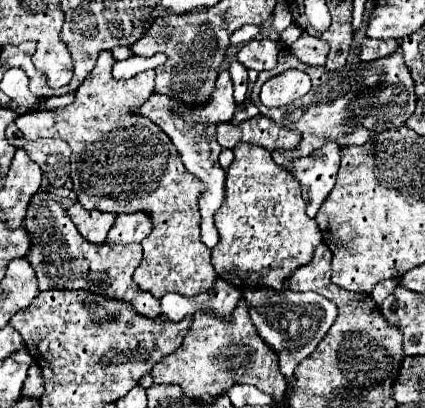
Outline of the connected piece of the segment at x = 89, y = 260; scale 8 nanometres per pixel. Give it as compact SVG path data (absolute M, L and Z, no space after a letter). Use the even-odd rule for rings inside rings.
M40 191L32 197L24 227L34 241L28 261L36 271L40 291L86 289L108 299L126 301L142 317L158 317L160 301L150 297L150 293L138 293L138 289L134 289L132 275L142 261L140 245L90 245L86 239L82 239L78 229L74 229L74 223L70 217L66 217L66 211L52 201L46 191Z

